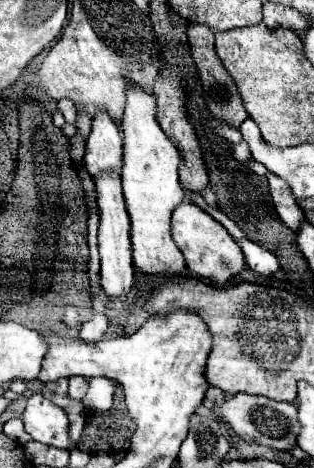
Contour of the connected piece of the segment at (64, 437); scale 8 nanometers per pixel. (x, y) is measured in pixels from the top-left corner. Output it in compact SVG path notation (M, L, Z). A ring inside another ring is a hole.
M35 393L27 399L27 407L21 419L25 423L25 431L35 441L59 449L71 447L67 413L49 399L45 399L41 393Z

